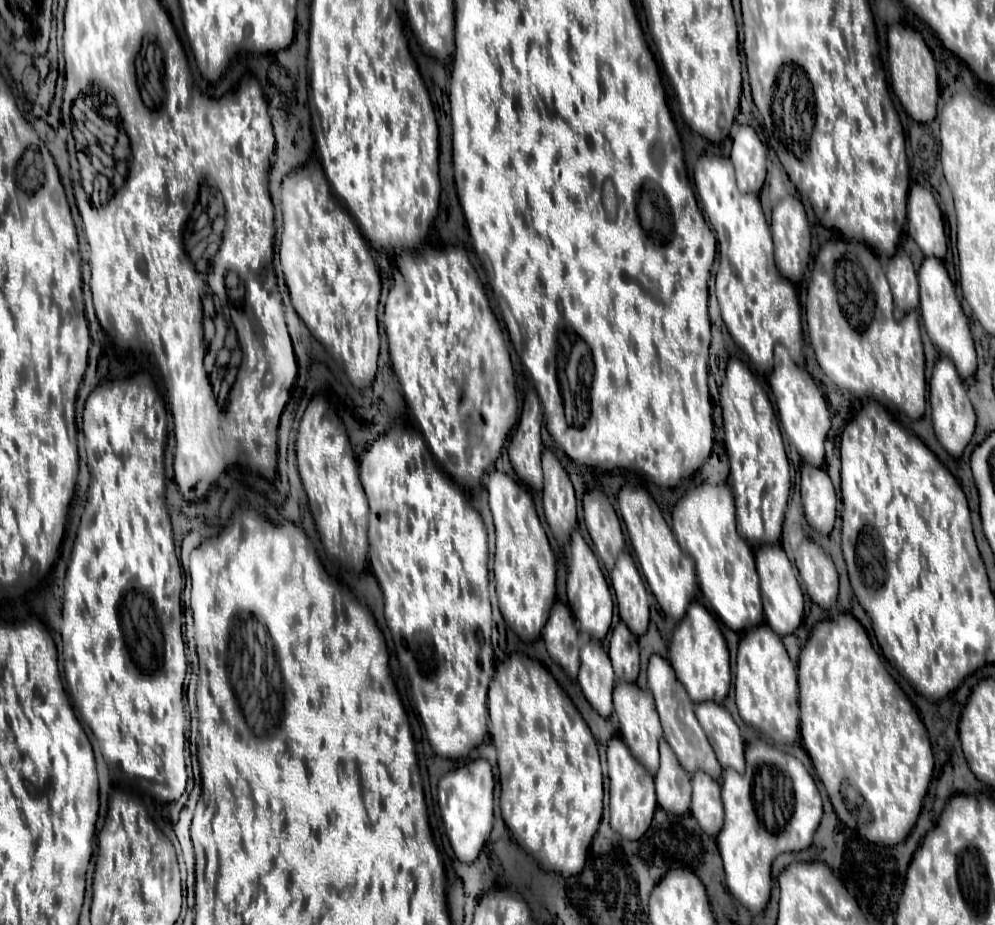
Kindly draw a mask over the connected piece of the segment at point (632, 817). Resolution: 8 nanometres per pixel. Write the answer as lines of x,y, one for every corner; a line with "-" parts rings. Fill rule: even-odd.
614,737
606,751
608,757
608,777
610,777
610,827
624,839
640,839
652,821
658,807
654,777
632,757
628,747

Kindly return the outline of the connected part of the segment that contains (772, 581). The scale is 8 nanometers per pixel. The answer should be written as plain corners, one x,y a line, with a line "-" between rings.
780,545
760,547
760,549
756,549
754,555
756,555
756,571
760,577
760,593
762,593
766,623
780,637
796,633
796,629
802,625
802,613
804,613
804,595
802,595
802,589
796,579
796,567
788,561
788,557

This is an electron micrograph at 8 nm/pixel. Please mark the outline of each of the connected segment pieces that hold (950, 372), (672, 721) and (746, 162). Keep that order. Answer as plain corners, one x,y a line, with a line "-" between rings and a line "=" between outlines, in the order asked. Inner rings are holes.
938,357
932,379
930,379
930,409
932,409
932,427
938,443
948,451
950,457
960,459
966,445
970,443
976,427
976,415
972,409
972,403
966,395
964,381
956,373
956,367
950,359
=
652,655
650,661
648,661
648,687
650,687
650,691
654,695
654,701
656,701
656,711
660,715
662,727
664,727
664,739
668,741
672,751
676,753
684,771
690,773
690,775
702,771
702,773
710,775
712,779
720,779
722,767
720,767
708,739
706,739
700,723
696,721
694,703
688,699
688,693
684,691
684,685
676,679
676,675
672,671
672,665
660,655
=
746,125
736,131
730,161
736,171
736,185
744,193
760,193
766,179
766,145

